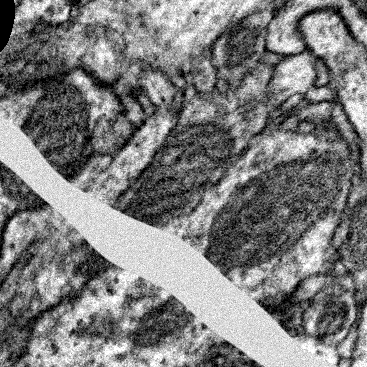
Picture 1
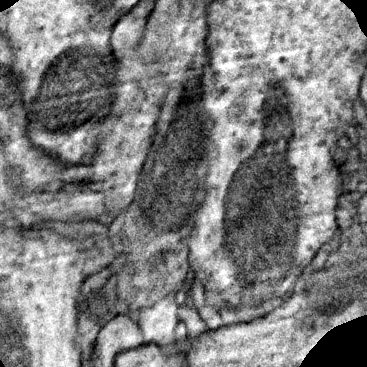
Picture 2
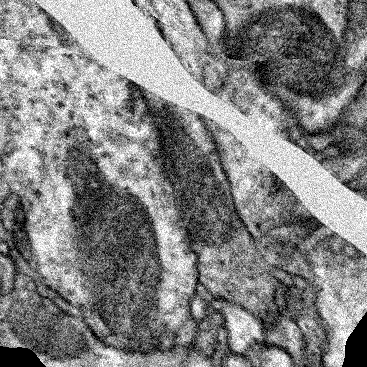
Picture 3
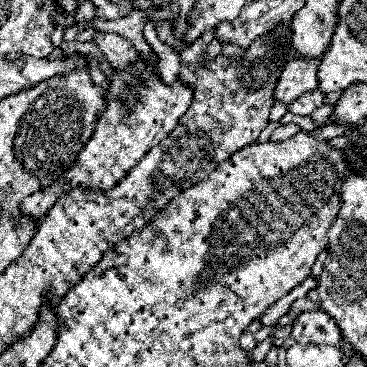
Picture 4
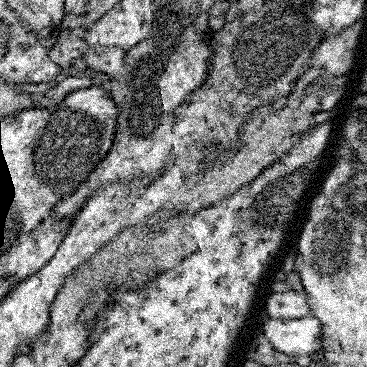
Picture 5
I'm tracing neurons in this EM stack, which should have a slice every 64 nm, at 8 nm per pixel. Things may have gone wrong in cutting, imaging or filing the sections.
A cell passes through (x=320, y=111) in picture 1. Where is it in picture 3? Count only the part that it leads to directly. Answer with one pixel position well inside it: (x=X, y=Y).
(x=184, y=336)

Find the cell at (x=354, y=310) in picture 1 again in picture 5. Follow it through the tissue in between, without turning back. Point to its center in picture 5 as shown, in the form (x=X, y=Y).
(x=281, y=306)

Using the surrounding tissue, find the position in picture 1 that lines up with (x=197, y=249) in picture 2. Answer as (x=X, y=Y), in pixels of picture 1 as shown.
(x=263, y=139)

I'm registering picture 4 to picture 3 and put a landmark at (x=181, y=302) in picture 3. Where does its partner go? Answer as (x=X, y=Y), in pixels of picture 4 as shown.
(x=283, y=150)

